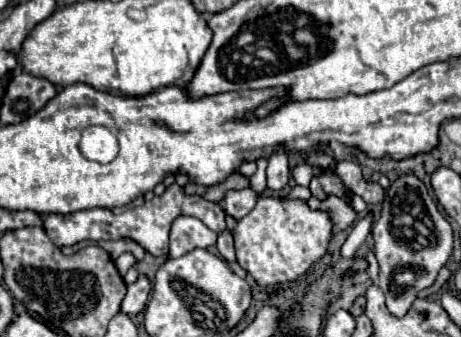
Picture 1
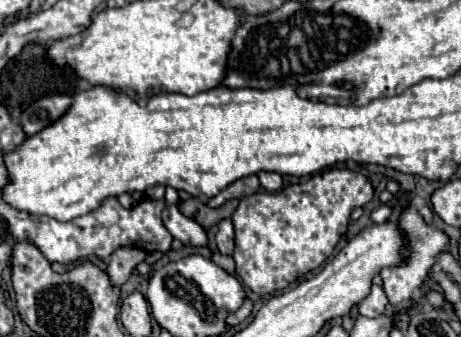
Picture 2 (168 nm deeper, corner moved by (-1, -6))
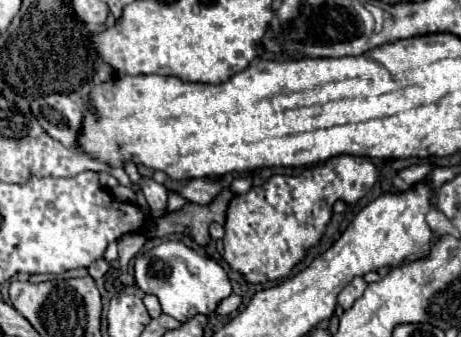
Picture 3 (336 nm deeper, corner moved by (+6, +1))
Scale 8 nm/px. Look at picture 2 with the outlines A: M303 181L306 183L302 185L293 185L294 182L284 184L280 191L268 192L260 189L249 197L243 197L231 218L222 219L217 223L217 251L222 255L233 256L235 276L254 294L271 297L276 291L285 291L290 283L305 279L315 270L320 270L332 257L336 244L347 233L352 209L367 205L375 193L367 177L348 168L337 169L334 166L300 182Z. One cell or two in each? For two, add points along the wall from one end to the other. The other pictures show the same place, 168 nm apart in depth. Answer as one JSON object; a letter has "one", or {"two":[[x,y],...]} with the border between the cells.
{"A":{"two":[[231,217],[234,230],[233,255]]}}

